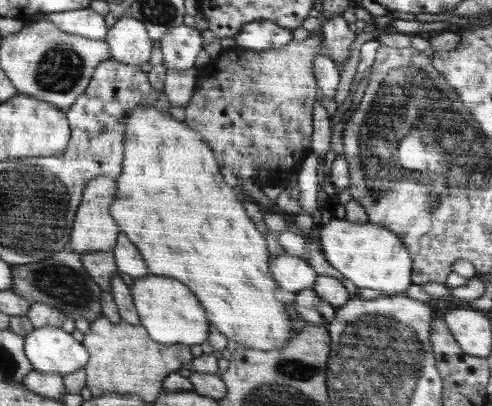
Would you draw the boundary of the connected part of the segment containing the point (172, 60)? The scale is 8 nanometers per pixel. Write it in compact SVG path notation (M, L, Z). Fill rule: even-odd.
M185 23L179 24L162 36L159 46L166 70L185 72L195 67L195 58L203 47L201 32Z

